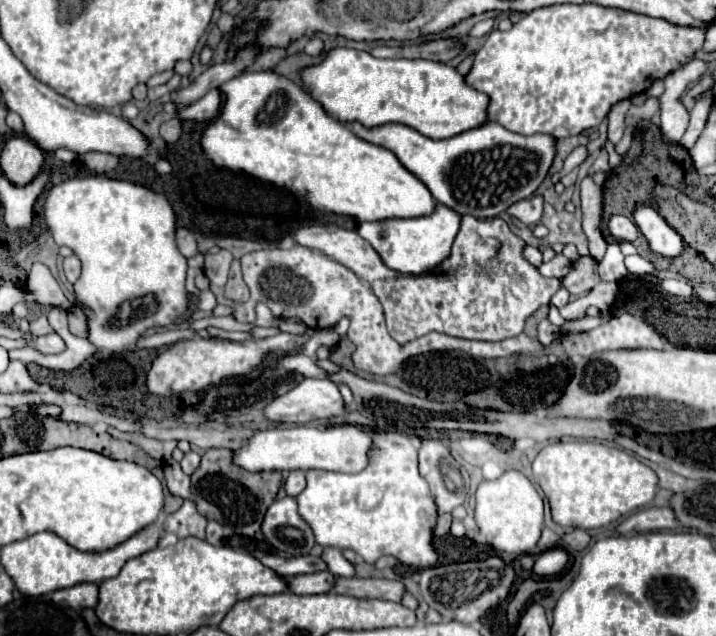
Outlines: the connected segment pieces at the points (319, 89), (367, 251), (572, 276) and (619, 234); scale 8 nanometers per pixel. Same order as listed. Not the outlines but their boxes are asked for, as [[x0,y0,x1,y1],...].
[[300,47,488,139],[294,217,560,343],[562,257,600,297],[608,215,638,243]]

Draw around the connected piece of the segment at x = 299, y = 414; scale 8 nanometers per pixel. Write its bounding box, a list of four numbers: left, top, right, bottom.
[264,379,348,423]

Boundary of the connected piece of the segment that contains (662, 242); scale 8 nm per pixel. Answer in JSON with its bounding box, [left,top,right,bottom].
[640,205,684,257]

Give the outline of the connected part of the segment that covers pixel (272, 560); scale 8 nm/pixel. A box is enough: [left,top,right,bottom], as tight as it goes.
[256,551,328,579]

